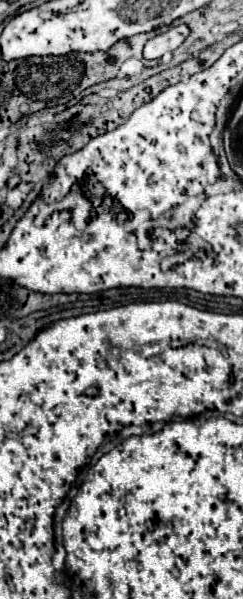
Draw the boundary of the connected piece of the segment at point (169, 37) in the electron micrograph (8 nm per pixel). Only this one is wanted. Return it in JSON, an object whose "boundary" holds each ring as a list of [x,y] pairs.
{"boundary":[[[182,24],[182,26],[174,26],[174,28],[170,28],[168,32],[162,32],[162,34],[154,36],[154,38],[150,38],[150,40],[146,42],[144,50],[142,50],[142,56],[144,56],[146,60],[160,60],[164,54],[176,50],[176,48],[186,40],[188,32],[190,32],[188,26]]]}

